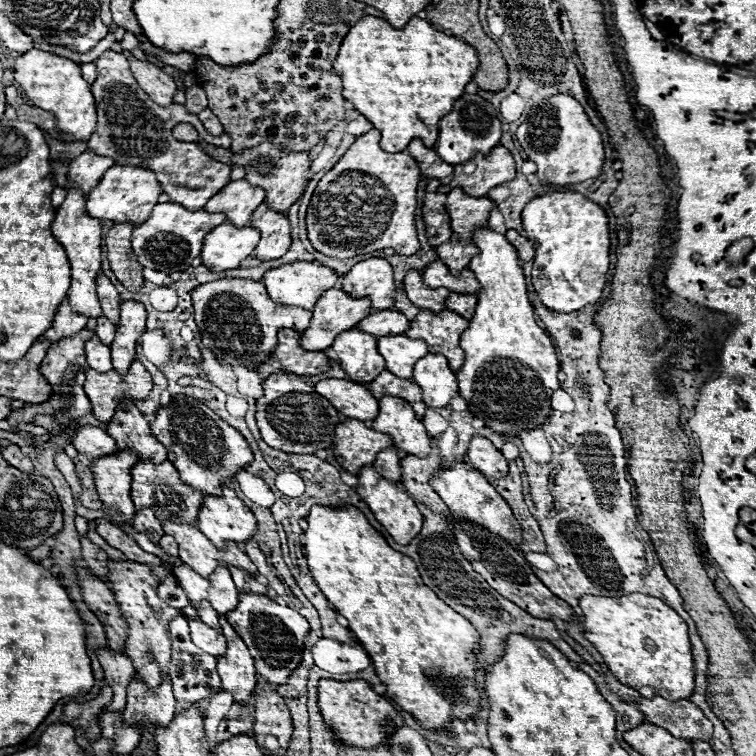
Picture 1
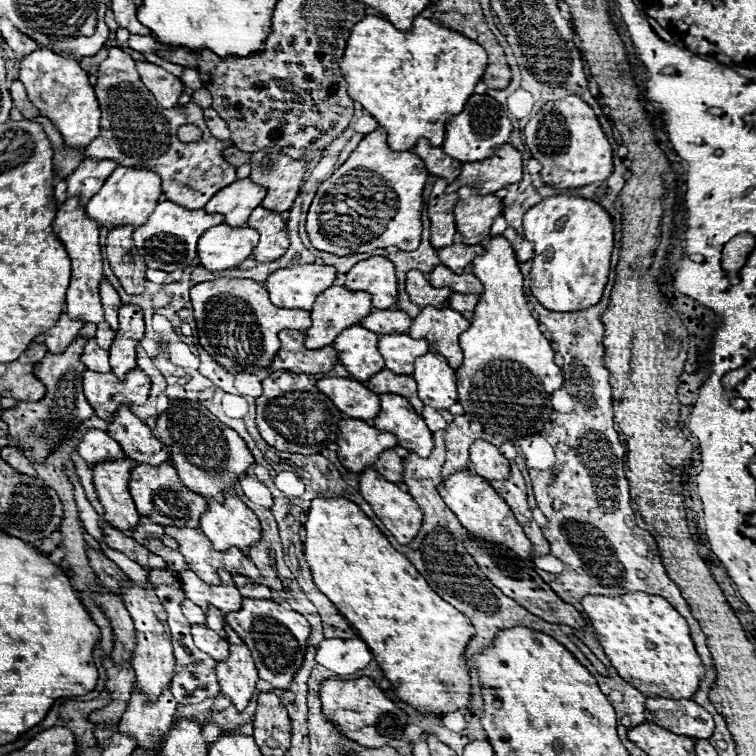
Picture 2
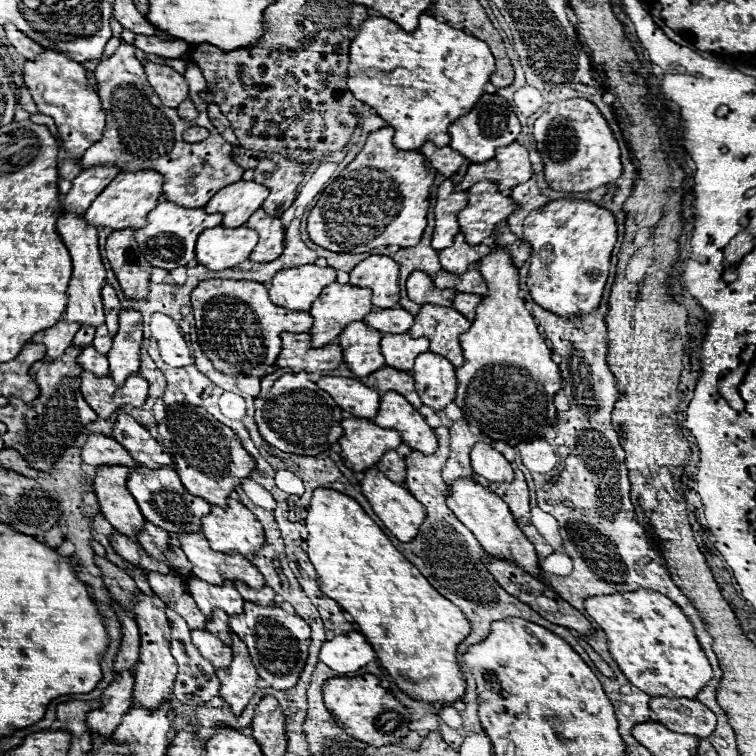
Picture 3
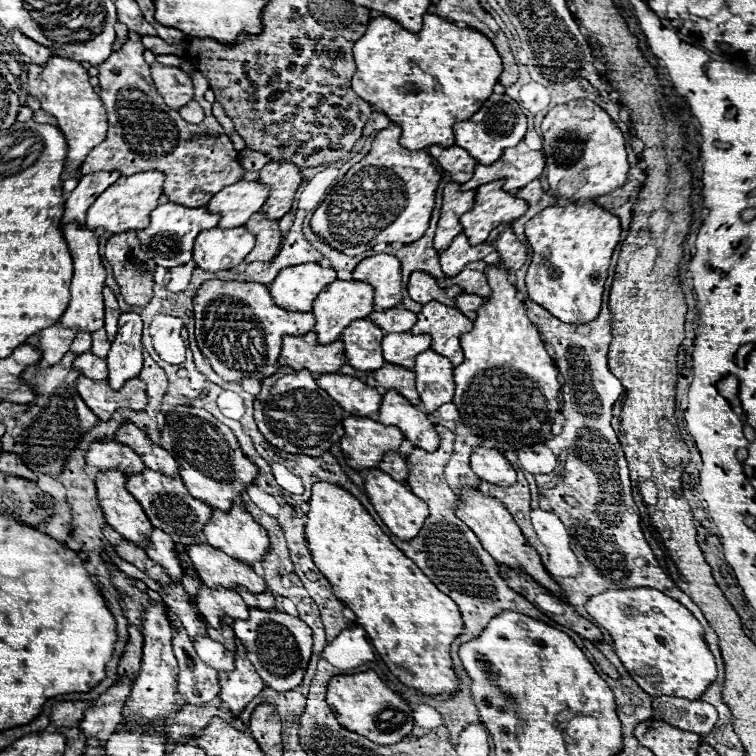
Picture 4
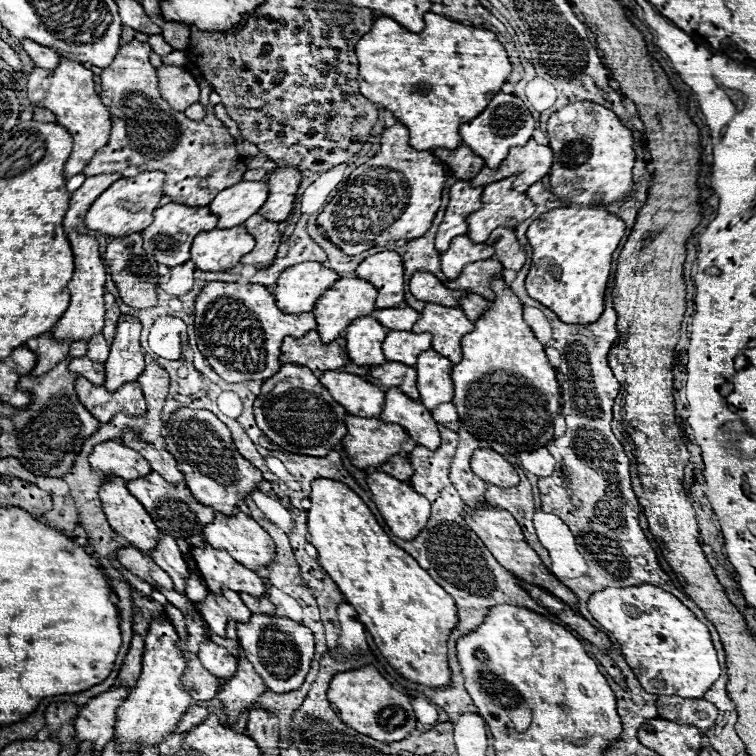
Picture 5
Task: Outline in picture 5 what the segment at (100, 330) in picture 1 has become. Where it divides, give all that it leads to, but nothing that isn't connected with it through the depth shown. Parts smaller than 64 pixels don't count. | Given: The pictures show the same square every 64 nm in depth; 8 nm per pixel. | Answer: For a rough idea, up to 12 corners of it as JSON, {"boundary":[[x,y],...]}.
{"boundary":[[102,334],[88,340],[90,358],[106,362],[110,346]]}

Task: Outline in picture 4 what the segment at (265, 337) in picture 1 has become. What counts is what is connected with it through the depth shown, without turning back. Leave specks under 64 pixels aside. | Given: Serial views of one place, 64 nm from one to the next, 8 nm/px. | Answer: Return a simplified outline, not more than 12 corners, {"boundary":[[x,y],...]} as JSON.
{"boundary":[[208,280],[196,342],[218,376],[264,380],[314,328],[264,284]]}

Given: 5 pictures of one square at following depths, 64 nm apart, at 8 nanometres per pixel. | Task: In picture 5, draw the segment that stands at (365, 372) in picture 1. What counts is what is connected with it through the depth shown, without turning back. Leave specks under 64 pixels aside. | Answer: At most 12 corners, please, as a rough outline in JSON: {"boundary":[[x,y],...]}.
{"boundary":[[370,316],[346,328],[346,352],[358,366],[380,366],[390,330]]}

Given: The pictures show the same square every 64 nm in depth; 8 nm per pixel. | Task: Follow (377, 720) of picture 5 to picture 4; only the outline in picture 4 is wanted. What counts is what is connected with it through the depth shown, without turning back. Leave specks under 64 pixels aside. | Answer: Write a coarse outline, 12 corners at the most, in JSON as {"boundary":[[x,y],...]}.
{"boundary":[[372,670],[332,678],[346,730],[382,746],[414,728],[412,708]]}

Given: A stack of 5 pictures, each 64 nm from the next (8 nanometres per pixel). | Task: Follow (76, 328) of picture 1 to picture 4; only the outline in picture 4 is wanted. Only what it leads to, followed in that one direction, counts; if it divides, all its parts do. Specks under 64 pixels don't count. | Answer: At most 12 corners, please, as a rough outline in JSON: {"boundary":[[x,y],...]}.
{"boundary":[[54,324],[42,330],[40,366],[60,362],[76,330]]}

